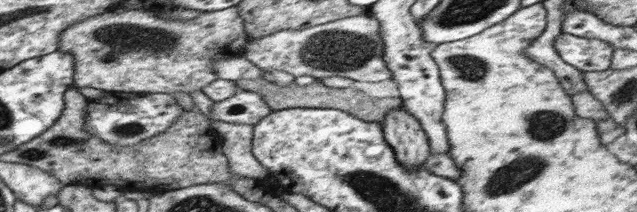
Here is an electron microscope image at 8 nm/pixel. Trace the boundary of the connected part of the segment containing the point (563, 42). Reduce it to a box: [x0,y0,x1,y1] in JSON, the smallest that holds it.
[553,32,613,72]

